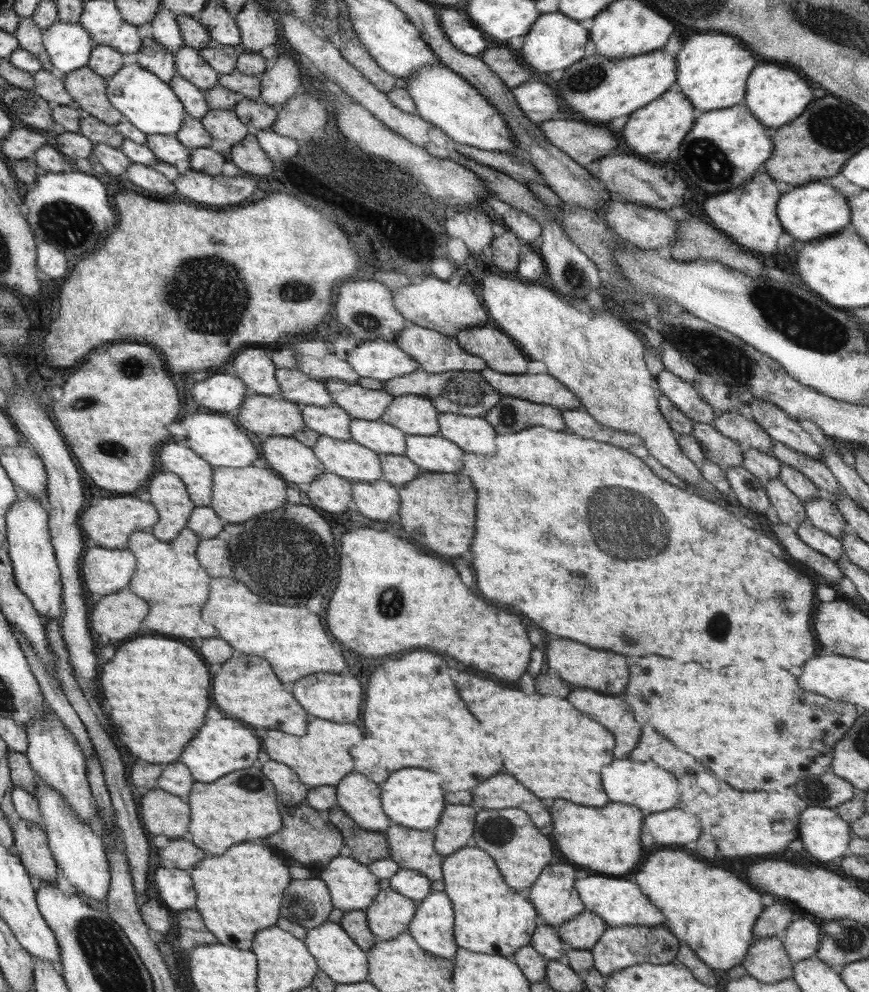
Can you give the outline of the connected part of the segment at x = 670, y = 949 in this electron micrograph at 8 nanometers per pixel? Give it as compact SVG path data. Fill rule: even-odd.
M623 926L608 927L601 939L589 949L594 959L594 968L608 976L629 966L647 963L676 964L680 946L679 938L664 926Z

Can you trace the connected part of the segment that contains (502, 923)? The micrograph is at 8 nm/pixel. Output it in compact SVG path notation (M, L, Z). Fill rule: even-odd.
M471 844L444 858L442 867L443 891L448 898L451 898L455 909L455 941L459 948L475 951L478 954L500 954L511 958L523 946L531 944L531 938L541 923L538 909L530 899L522 897L518 891L507 885L498 863L486 850Z

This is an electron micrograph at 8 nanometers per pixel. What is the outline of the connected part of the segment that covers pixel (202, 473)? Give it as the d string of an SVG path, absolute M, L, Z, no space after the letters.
M168 444L160 450L162 469L179 475L186 483L195 506L210 507L215 493L214 466L191 447Z

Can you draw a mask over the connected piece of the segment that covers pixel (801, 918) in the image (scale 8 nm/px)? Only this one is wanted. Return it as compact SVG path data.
M799 914L781 934L793 962L814 958L820 938L820 925L807 915Z

